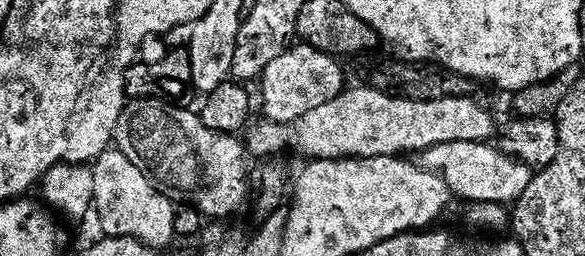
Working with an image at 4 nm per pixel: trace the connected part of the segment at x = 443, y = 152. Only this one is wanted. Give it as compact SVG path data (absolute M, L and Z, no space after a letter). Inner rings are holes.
M485 142L438 144L418 154L418 165L444 181L457 199L465 198L468 204L497 202L514 204L532 183L533 167L502 152Z

